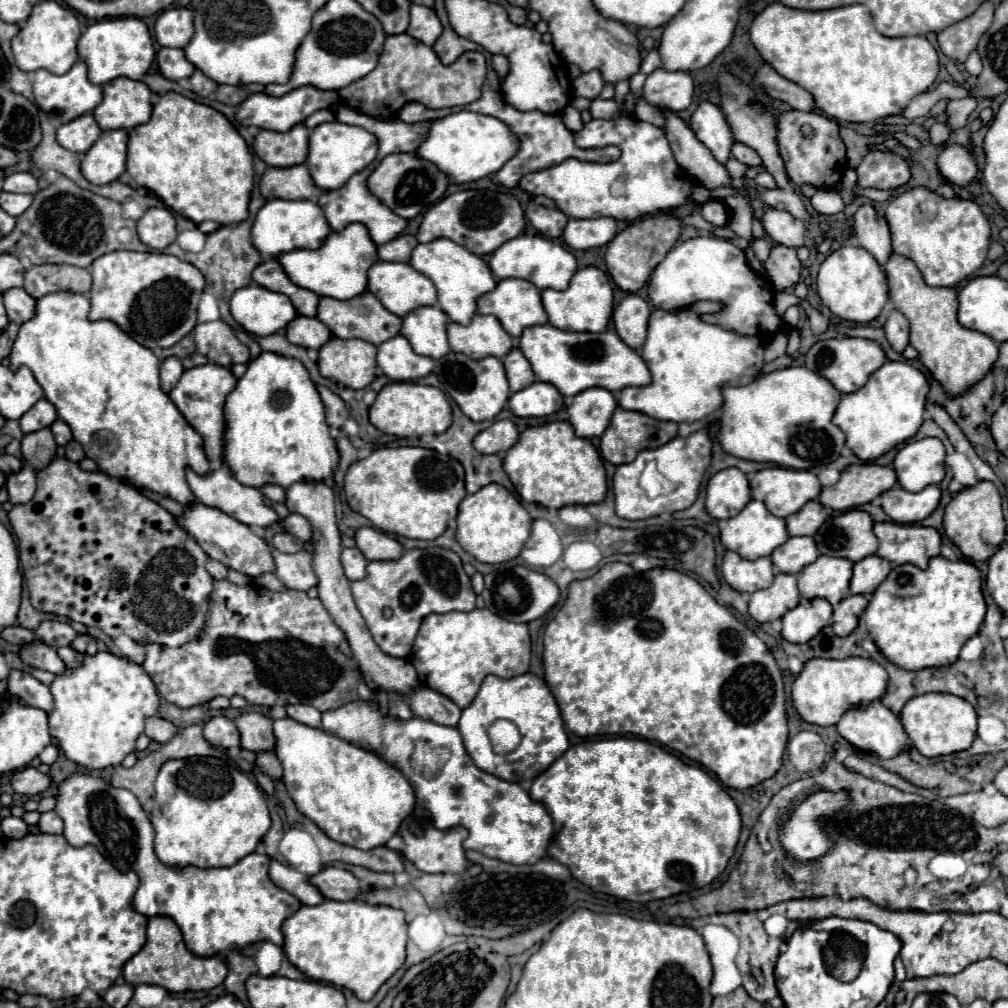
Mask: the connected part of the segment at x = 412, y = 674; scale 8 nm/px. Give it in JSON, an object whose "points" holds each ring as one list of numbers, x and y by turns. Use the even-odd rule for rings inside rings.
{"points":[[295,483,295,485,287,487,285,505,289,507,289,511,299,513,305,519,309,519,309,523,313,525,313,547,315,547,313,569,319,577,319,583,317,583,319,599,323,601,325,609,331,613,333,621,343,629,343,633,345,633,345,637,351,645,353,659,359,663,361,673,367,679,371,679,385,693,399,693,401,697,407,699,407,693,411,693,411,689,415,689,415,685,421,685,415,667,407,659,385,655,375,645,375,641,373,641,373,637,371,637,371,633,369,633,353,597,351,597,351,581,345,577,341,561,339,561,339,557,341,557,341,535,339,535,339,529,337,529,333,489,325,483]]}

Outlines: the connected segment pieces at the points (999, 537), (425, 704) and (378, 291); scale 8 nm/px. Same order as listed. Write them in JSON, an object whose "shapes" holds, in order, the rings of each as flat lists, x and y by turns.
{"shapes":[[[979,481,973,487,961,489,945,507,945,535,973,561,987,561,1005,539,1005,519,1001,511,1001,495,991,481]],[[421,685,417,691,409,695,409,707,415,717,423,717,425,721,435,721,437,725,457,727,461,709,441,693]],[[377,261,371,265,371,269,367,271,367,289,371,293,375,293,375,297,379,297,379,301,383,303,383,307,399,317,405,317,409,311,423,307,423,305,437,305,437,293,435,293,435,285,429,277,425,277,423,273,415,271,409,263,387,263,387,261]]]}

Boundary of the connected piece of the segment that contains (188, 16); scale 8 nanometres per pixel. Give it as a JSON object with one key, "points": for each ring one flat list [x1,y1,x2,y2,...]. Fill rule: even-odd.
{"points":[[187,7,163,11,155,21,155,39,161,47,183,49,193,37,193,13]]}

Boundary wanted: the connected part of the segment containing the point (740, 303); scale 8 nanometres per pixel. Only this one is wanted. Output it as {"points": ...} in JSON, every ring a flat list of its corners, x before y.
{"points":[[695,237,673,247,651,273,649,299,665,311,677,311,677,307,689,307,701,299,723,301,727,311,731,311,727,317,735,317,735,333,767,339,781,331,781,319,773,311,773,291,769,283,747,265,743,249,735,247,729,239]]}

